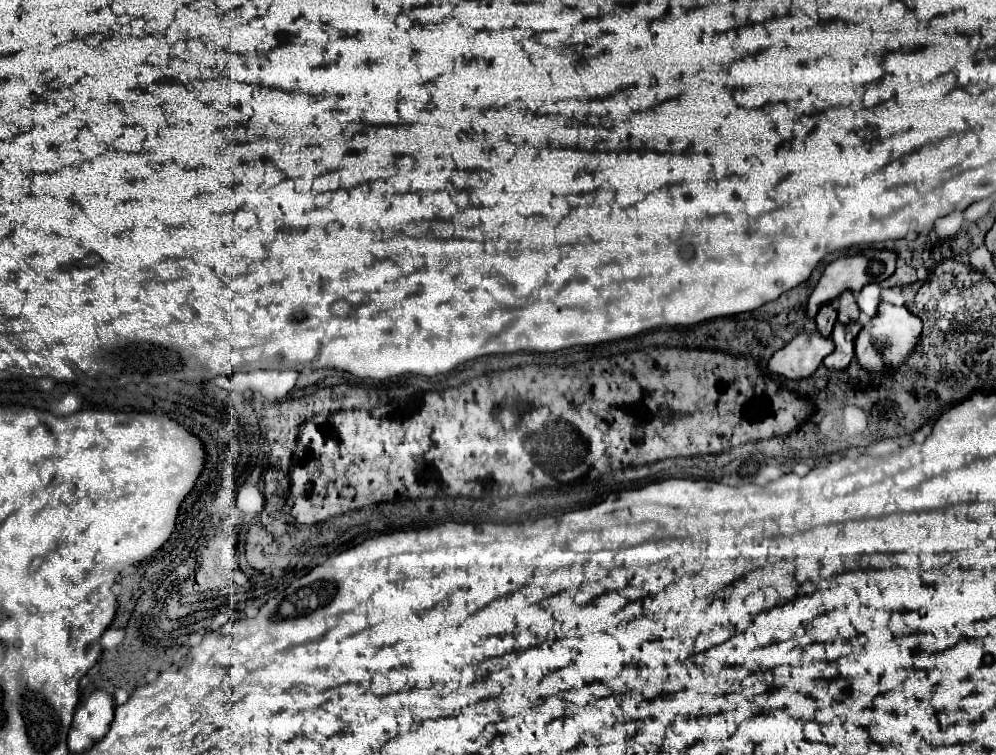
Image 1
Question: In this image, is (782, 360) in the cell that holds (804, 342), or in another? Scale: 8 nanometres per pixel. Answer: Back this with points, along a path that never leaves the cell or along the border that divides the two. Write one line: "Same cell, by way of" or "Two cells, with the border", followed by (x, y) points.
Same cell, by way of (792, 350)

